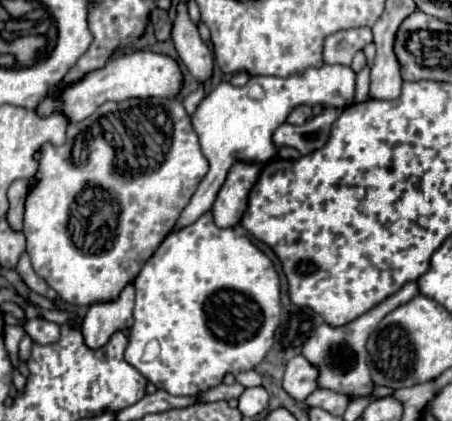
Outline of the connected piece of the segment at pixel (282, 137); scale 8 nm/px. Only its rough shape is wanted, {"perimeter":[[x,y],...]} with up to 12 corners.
{"perimeter":[[326,107],[304,125],[282,123],[274,145],[300,155],[322,149],[342,107]]}

